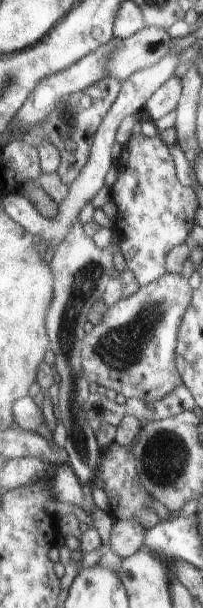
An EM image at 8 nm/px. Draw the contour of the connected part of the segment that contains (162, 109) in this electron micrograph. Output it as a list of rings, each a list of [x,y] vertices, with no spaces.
[[[176,75],[151,98],[146,111],[149,112],[155,120],[163,118],[173,111],[177,112],[181,100],[183,100],[184,93],[184,78]]]

